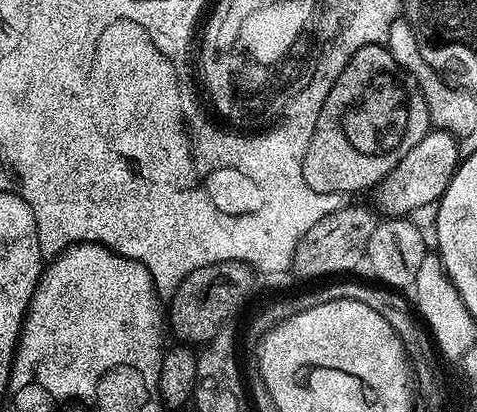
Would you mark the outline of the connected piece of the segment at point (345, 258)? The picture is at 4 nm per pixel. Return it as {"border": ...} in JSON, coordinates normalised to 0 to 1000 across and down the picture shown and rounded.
{"border":[[[723,498],[700,517],[675,527],[650,566],[633,580],[621,624],[614,631],[614,655],[637,677],[662,677],[669,667],[704,672],[711,658],[738,658],[753,638],[765,636],[776,595],[776,575],[784,575],[792,524],[771,502],[736,502]]]}

